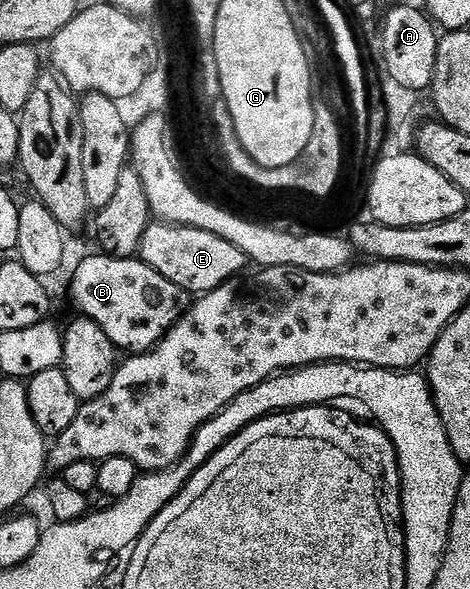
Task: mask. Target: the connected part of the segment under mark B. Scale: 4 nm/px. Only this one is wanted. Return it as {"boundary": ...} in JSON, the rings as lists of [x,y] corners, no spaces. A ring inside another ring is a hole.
{"boundary":[[[97,253],[82,259],[74,267],[74,280],[70,283],[70,295],[85,318],[96,321],[100,329],[108,335],[119,352],[130,355],[141,355],[143,351],[150,351],[156,347],[166,332],[171,331],[188,310],[188,295],[180,289],[180,285],[172,285],[168,277],[156,273],[152,265],[145,263],[142,258],[121,259],[115,255]]]}

